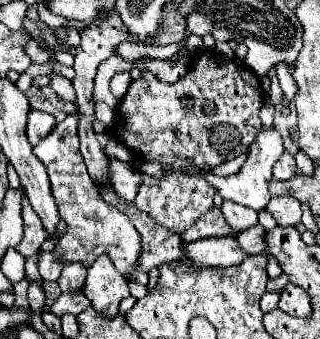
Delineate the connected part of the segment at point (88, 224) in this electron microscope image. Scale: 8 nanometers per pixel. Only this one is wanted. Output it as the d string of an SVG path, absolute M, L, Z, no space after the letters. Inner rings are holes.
M66 116L64 122L60 122L46 138L42 138L38 146L34 146L34 154L46 166L46 172L50 176L50 186L52 186L52 196L58 206L58 216L60 220L66 222L66 232L58 240L54 252L40 252L38 270L44 280L58 280L58 274L62 272L66 264L80 262L82 266L90 268L98 256L106 254L120 274L124 276L132 274L134 280L147 286L148 274L138 270L140 234L120 210L102 202L92 178L86 174L86 164L82 162L82 154L78 146L80 146L80 140L78 140L78 118L76 116Z

